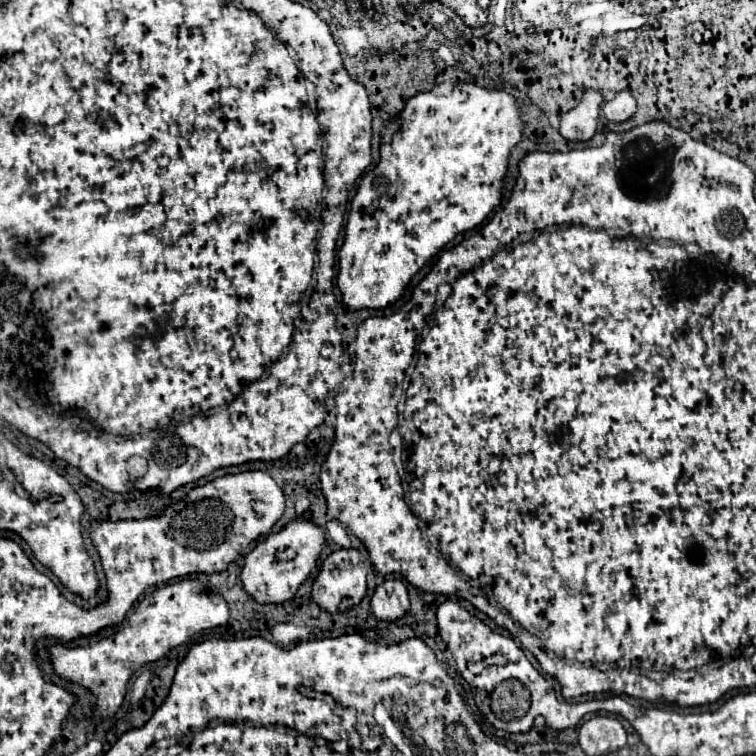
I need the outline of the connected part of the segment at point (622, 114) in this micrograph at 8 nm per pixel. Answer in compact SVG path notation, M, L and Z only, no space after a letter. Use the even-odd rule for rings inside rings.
M623 91L623 93L617 93L613 99L605 101L601 111L603 115L609 119L609 121L615 121L615 123L621 123L621 121L627 121L629 117L633 117L637 105L635 105L635 99L631 93Z

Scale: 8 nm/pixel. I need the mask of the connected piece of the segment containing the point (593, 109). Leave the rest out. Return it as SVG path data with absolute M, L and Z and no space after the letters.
M589 89L583 93L583 99L577 107L561 115L559 121L559 133L567 141L589 141L595 135L597 121L599 121L599 107L605 99Z

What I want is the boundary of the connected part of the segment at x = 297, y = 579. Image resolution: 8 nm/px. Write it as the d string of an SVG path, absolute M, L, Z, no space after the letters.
M297 519L283 527L279 533L269 535L263 543L259 543L249 555L245 557L245 567L241 571L243 589L257 601L257 603L283 603L291 599L299 585L309 577L311 569L317 565L321 555L325 537L319 525Z

